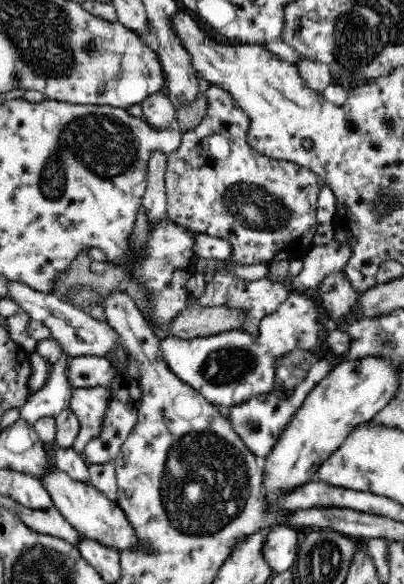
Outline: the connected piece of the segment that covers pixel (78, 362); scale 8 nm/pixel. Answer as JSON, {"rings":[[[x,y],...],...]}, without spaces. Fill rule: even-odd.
{"rings":[[[78,356],[71,360],[67,377],[73,388],[91,388],[109,384],[115,378],[115,365],[108,358]]]}

